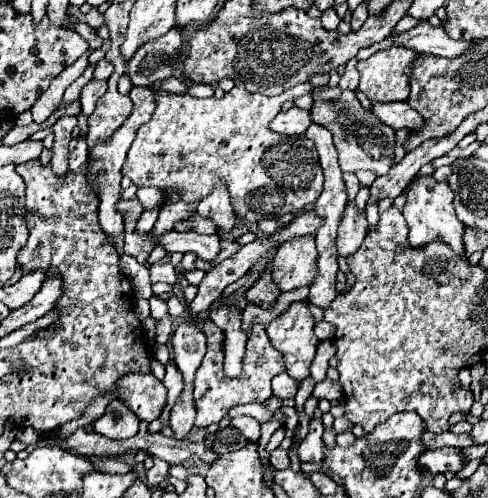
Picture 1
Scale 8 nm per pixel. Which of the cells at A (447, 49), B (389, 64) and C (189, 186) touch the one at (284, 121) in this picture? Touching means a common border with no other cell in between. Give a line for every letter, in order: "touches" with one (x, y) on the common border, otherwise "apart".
A: apart
B: apart
C: touches (278, 132)

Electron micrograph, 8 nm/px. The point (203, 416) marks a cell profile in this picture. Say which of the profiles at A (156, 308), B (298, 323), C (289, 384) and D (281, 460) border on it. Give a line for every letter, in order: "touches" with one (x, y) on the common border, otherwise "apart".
A: apart
B: touches (275, 348)
C: touches (271, 381)
D: apart

